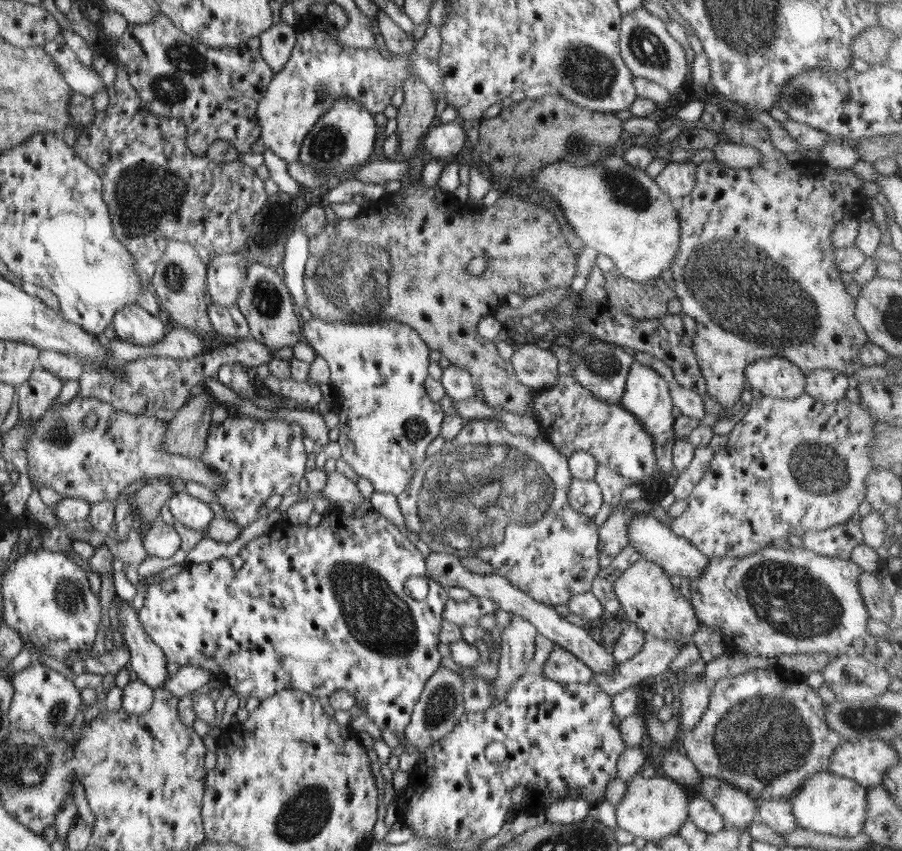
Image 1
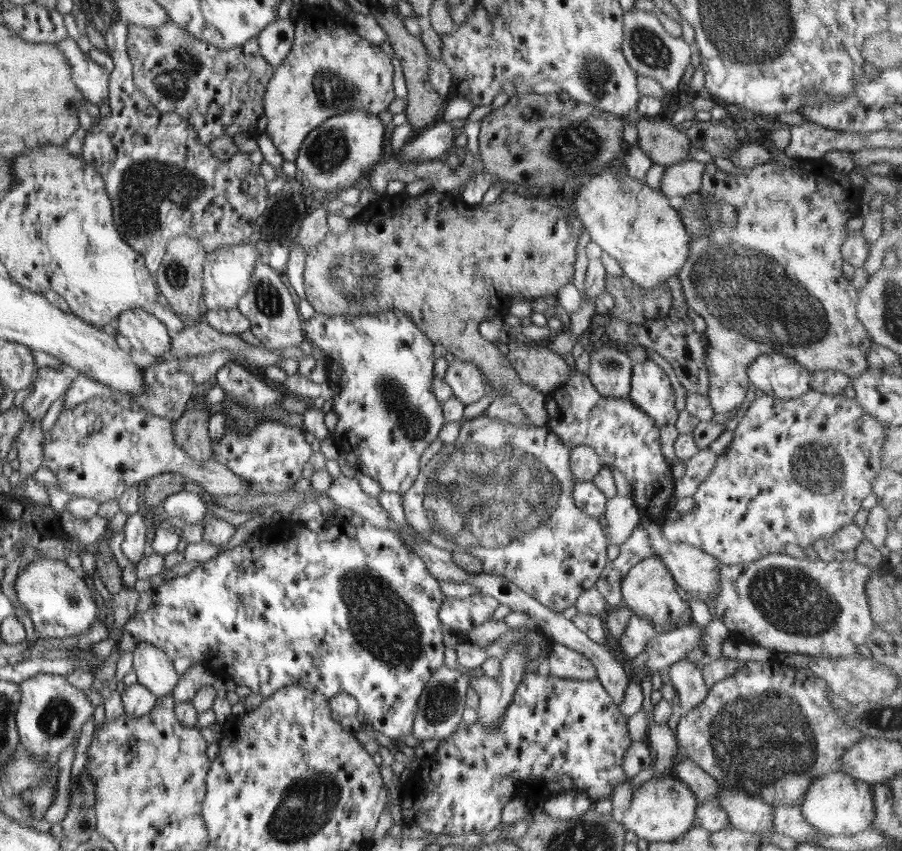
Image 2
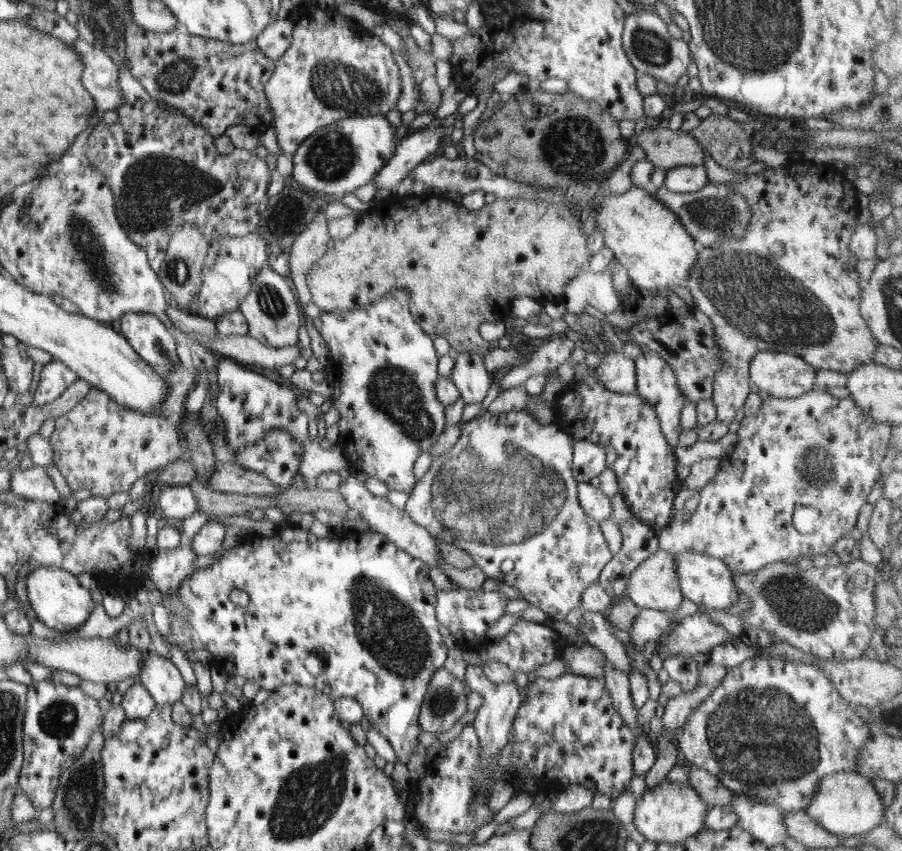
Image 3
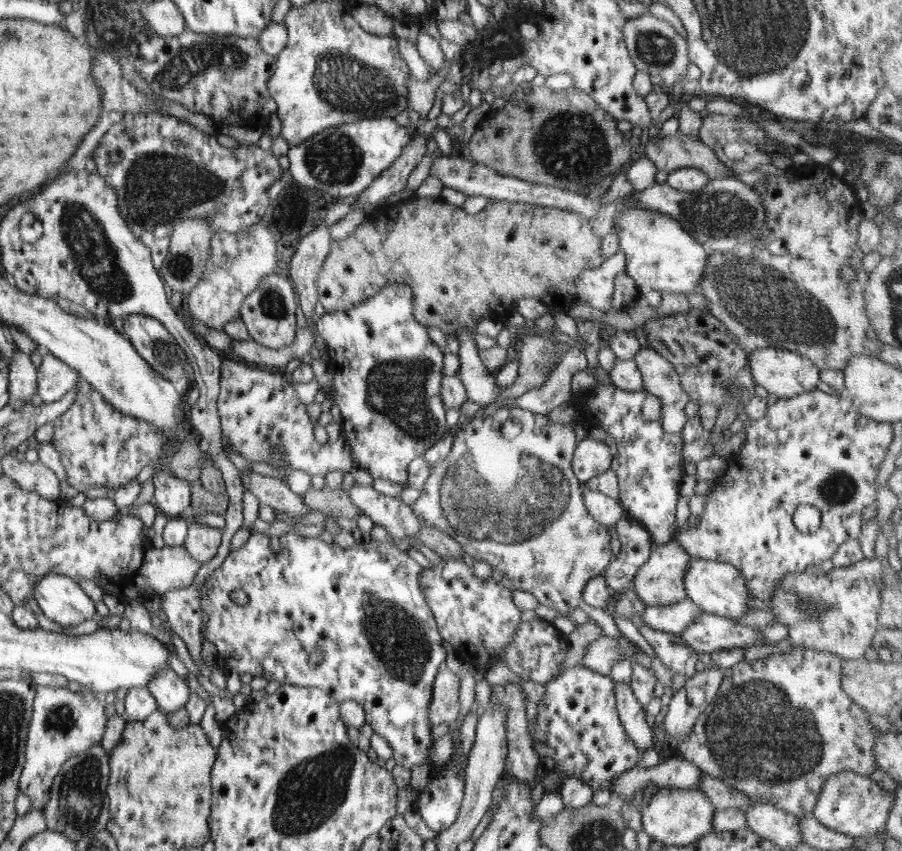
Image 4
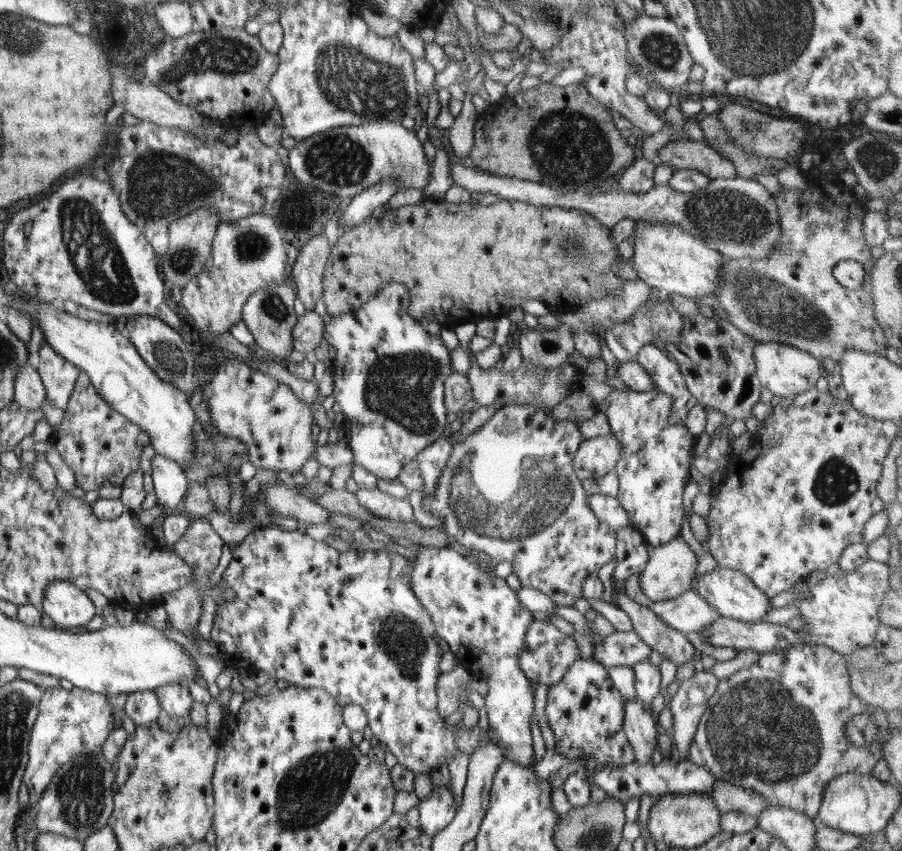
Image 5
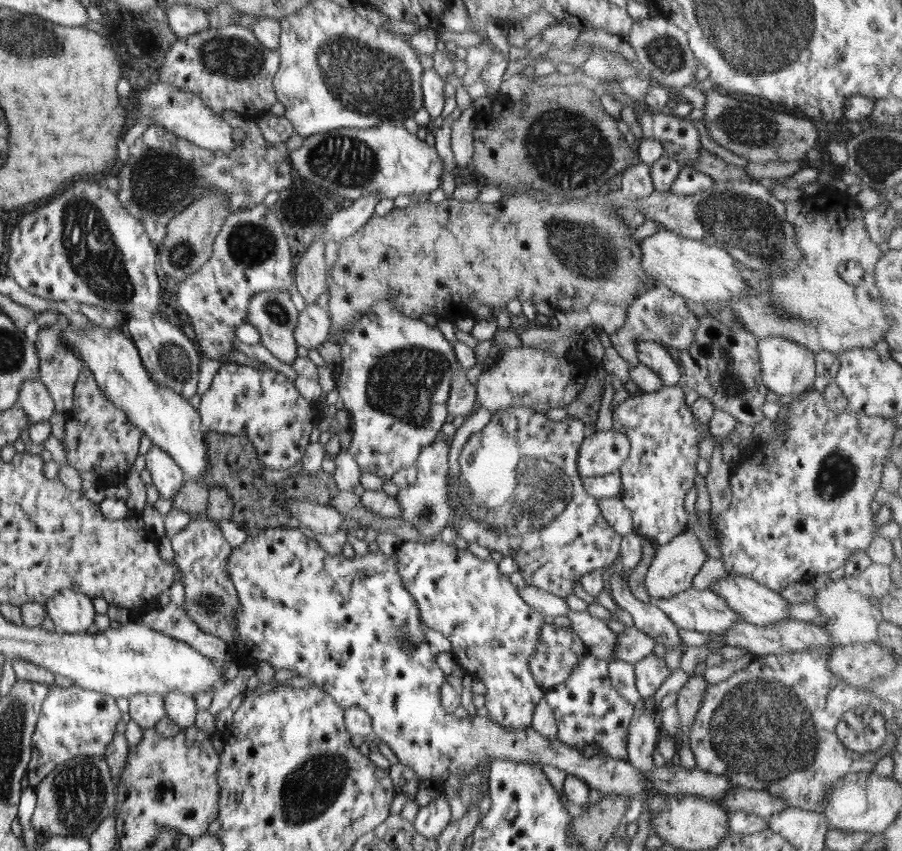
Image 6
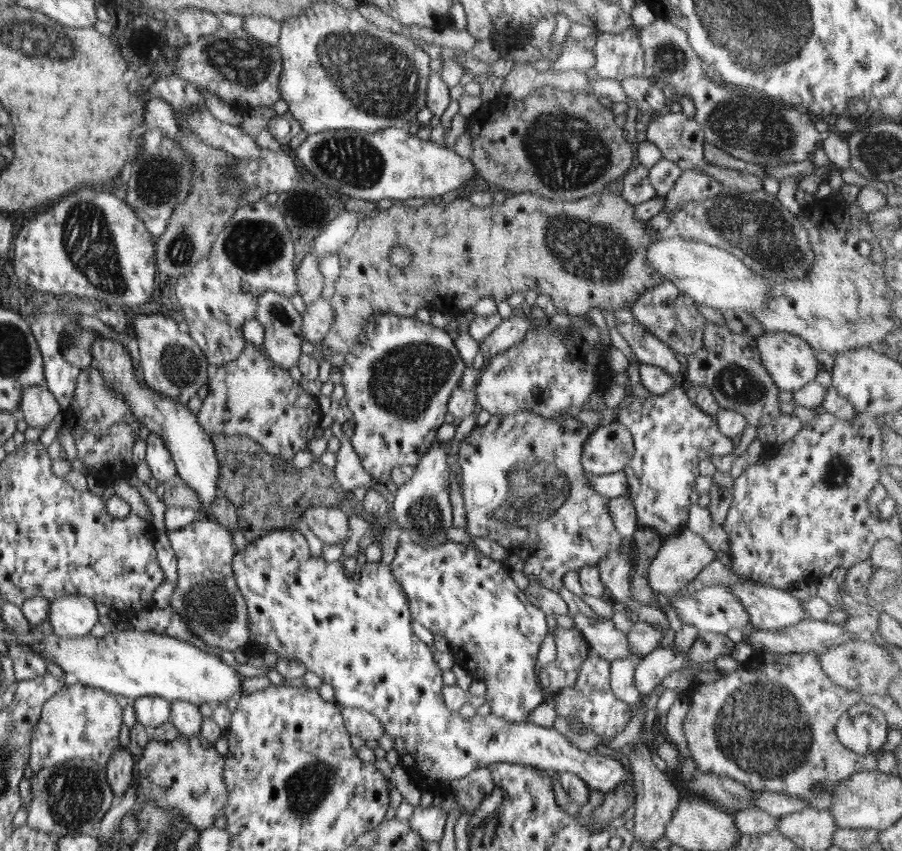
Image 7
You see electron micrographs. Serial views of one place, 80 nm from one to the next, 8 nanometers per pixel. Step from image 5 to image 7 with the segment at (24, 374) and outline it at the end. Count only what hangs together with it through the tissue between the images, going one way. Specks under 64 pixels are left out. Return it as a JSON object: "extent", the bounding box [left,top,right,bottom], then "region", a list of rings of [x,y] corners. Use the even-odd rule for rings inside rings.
{"extent":[20,386,63,428],"region":[[[29,386],[23,391],[23,395],[20,400],[20,409],[23,412],[24,420],[27,426],[34,428],[45,428],[56,418],[56,415],[63,412],[59,402],[55,399],[55,396],[47,389],[46,386]]]}

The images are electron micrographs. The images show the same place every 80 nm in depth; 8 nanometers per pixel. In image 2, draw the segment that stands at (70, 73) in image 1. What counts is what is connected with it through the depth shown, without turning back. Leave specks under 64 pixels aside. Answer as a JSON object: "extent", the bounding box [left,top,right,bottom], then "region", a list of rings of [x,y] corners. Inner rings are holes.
{"extent":[54,37,111,107],"region":[[[66,37],[54,46],[58,48],[58,52],[66,56],[66,60],[71,64],[74,84],[77,84],[87,100],[99,107],[103,102],[108,103],[111,72],[100,65],[97,60],[92,60],[89,54],[83,54],[72,37]]]}

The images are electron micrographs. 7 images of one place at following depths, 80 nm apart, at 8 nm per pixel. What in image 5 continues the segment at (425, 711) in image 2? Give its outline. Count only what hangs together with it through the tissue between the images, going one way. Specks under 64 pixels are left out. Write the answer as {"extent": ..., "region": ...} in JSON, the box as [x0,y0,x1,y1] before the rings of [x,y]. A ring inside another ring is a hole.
{"extent":[437,666,468,718],"region":[[[455,666],[452,671],[440,673],[437,680],[438,710],[447,718],[462,705],[461,686],[468,681],[468,675],[461,666]]]}

